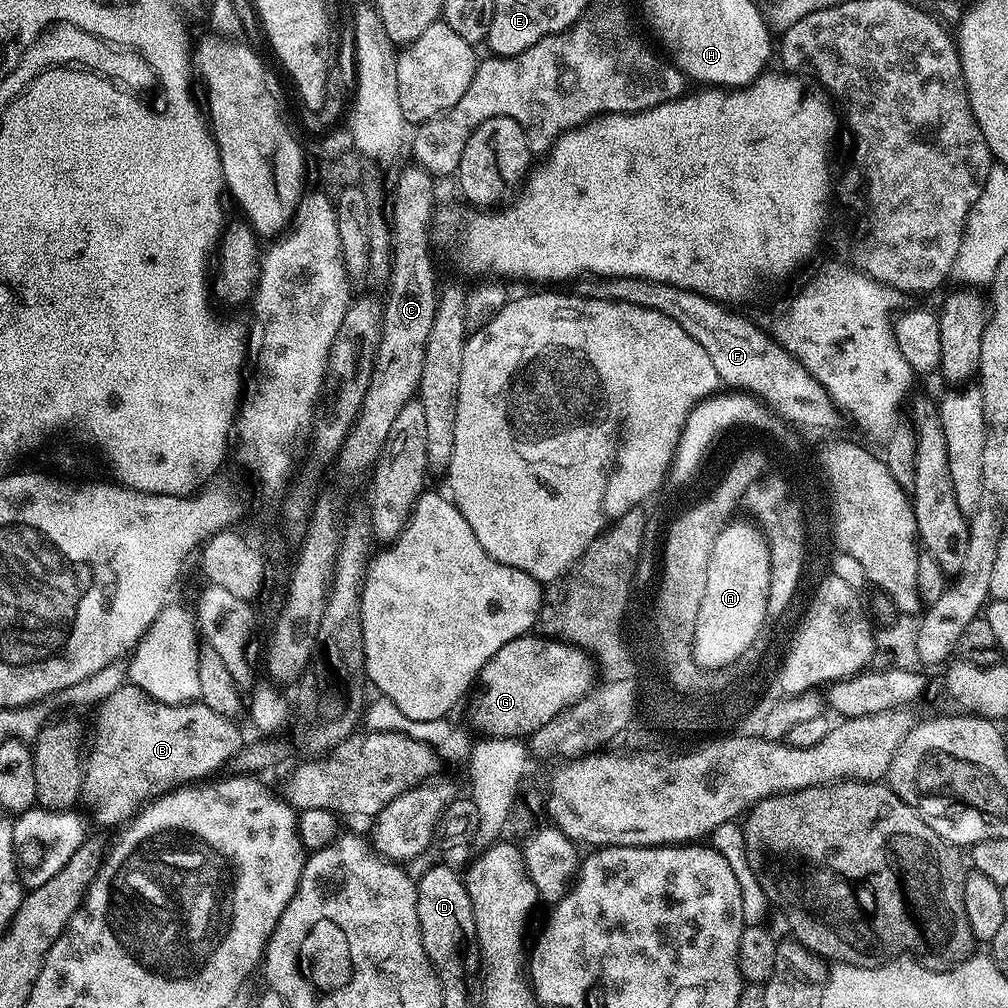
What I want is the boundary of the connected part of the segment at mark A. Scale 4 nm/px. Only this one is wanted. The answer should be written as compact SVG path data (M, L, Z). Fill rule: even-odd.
M730 523L718 534L716 545L710 550L706 588L690 628L697 639L697 660L702 664L723 664L736 656L752 640L761 612L767 609L770 558L762 532L751 527Z

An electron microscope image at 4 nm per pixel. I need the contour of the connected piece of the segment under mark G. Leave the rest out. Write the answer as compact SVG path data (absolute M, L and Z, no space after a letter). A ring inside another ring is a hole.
M536 634L519 636L506 642L490 662L478 674L478 687L472 700L472 724L484 738L528 738L537 732L550 718L554 718L564 708L578 702L593 687L594 679L589 672L587 655L571 645L557 640L541 638Z

